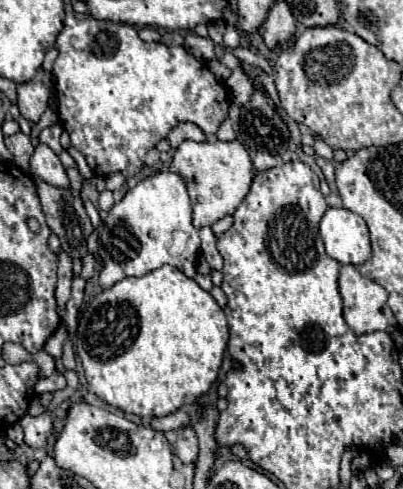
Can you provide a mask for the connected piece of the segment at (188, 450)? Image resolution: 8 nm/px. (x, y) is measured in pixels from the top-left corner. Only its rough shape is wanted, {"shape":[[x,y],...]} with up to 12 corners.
{"shape":[[191,426],[179,430],[175,456],[183,464],[199,458],[199,440]]}

